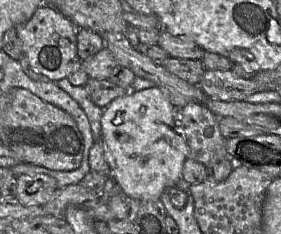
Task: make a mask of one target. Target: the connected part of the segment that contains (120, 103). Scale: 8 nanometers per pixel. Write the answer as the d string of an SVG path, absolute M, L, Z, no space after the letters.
M159 87L143 90L127 90L103 109L101 138L104 156L113 177L124 193L138 201L159 200L162 193L175 187L182 180L182 171L188 159L188 147L180 133L178 109Z

